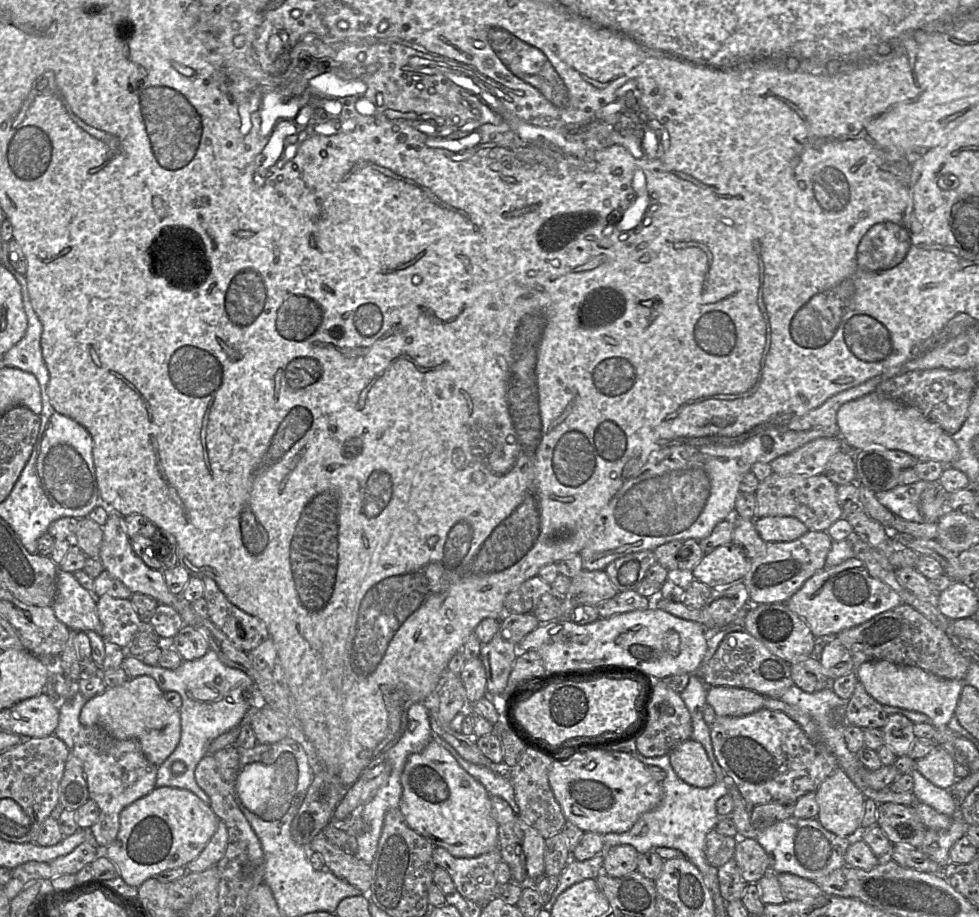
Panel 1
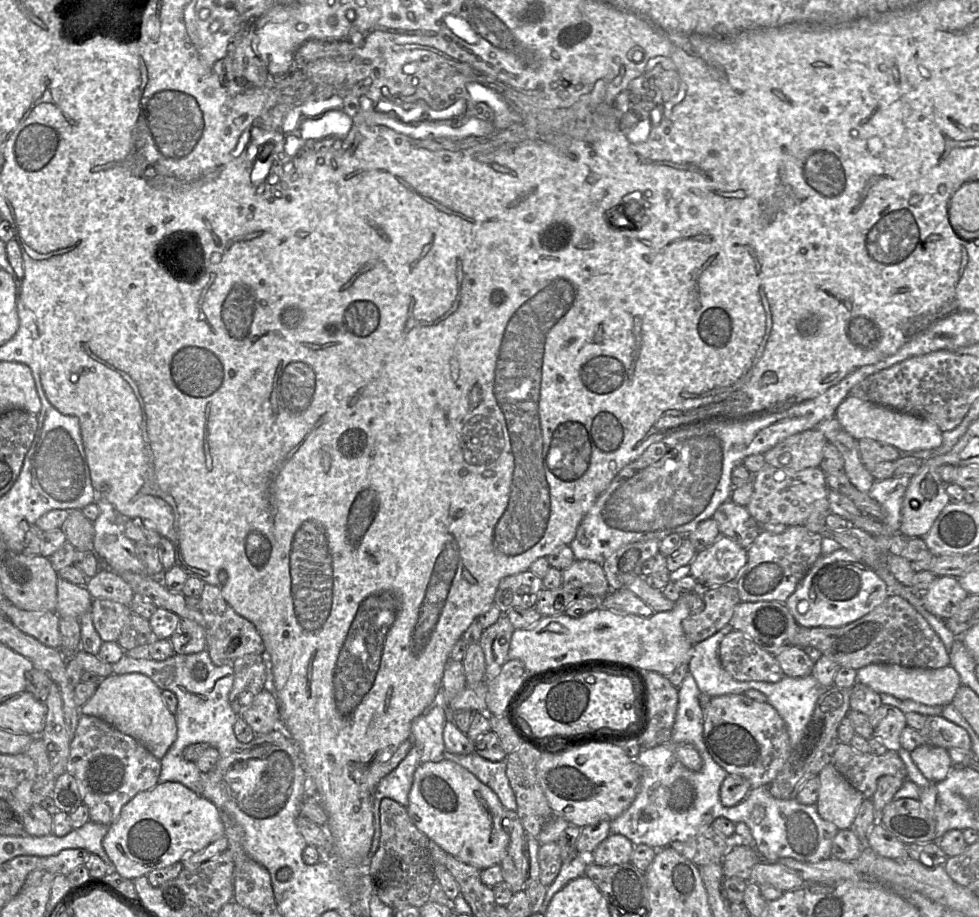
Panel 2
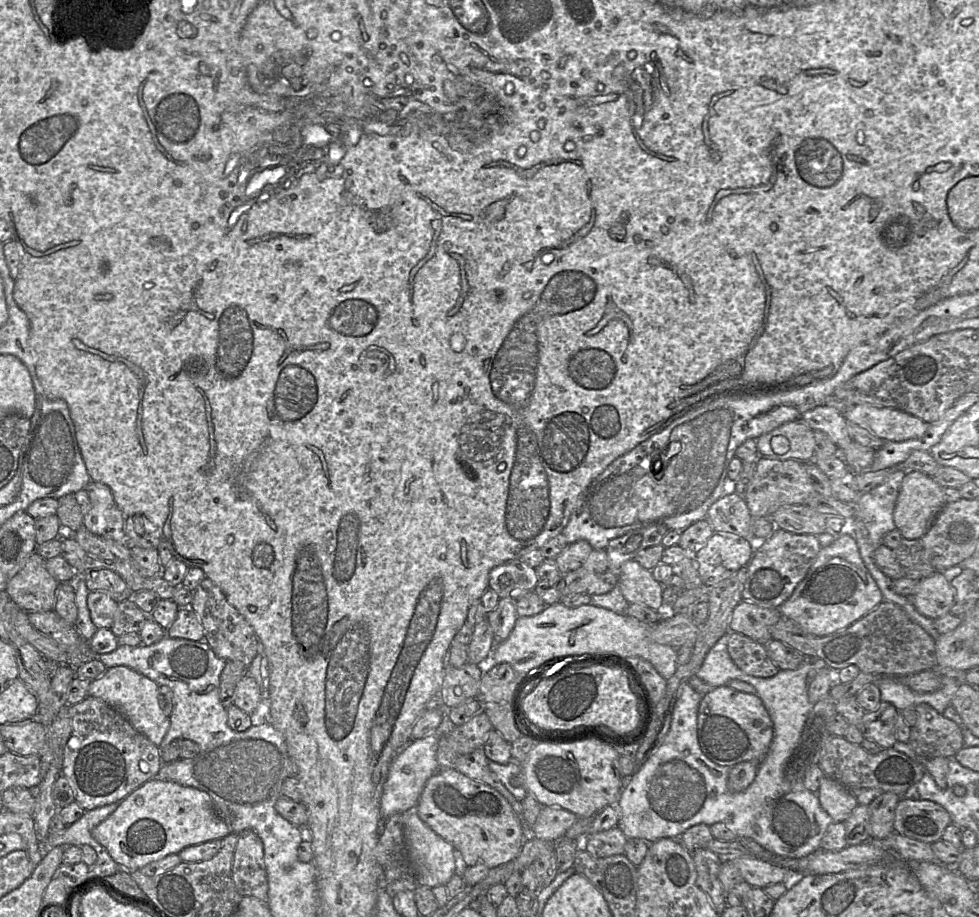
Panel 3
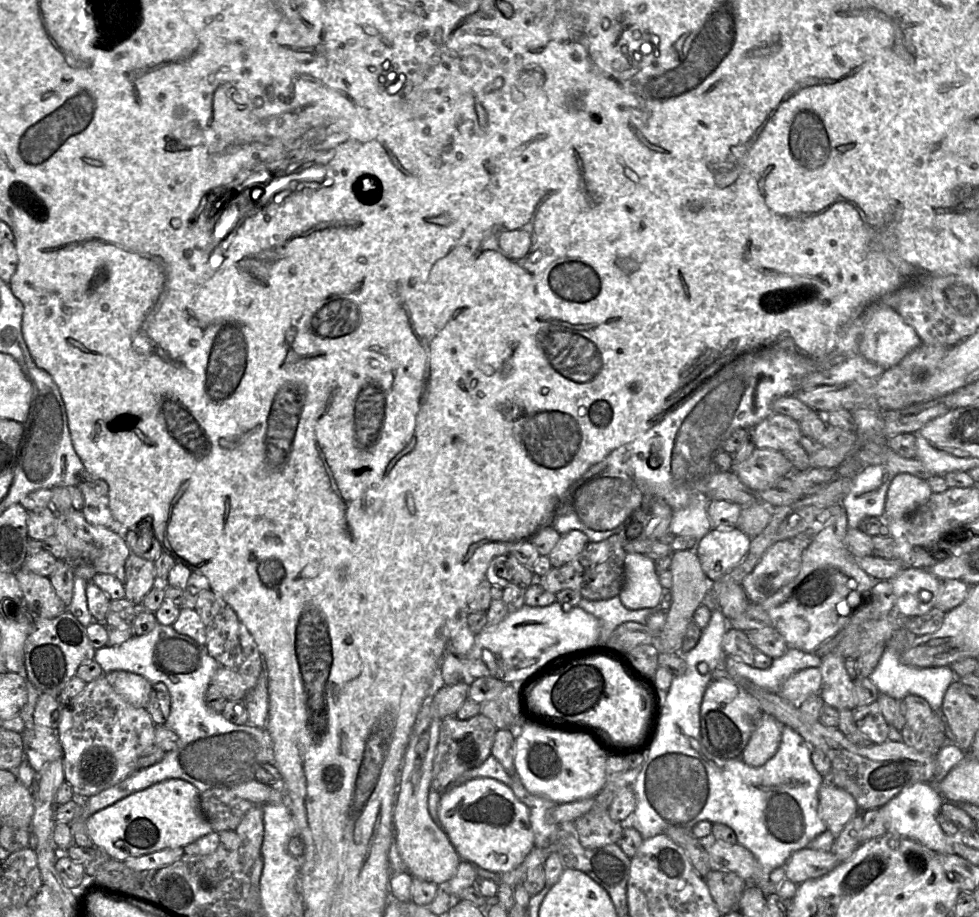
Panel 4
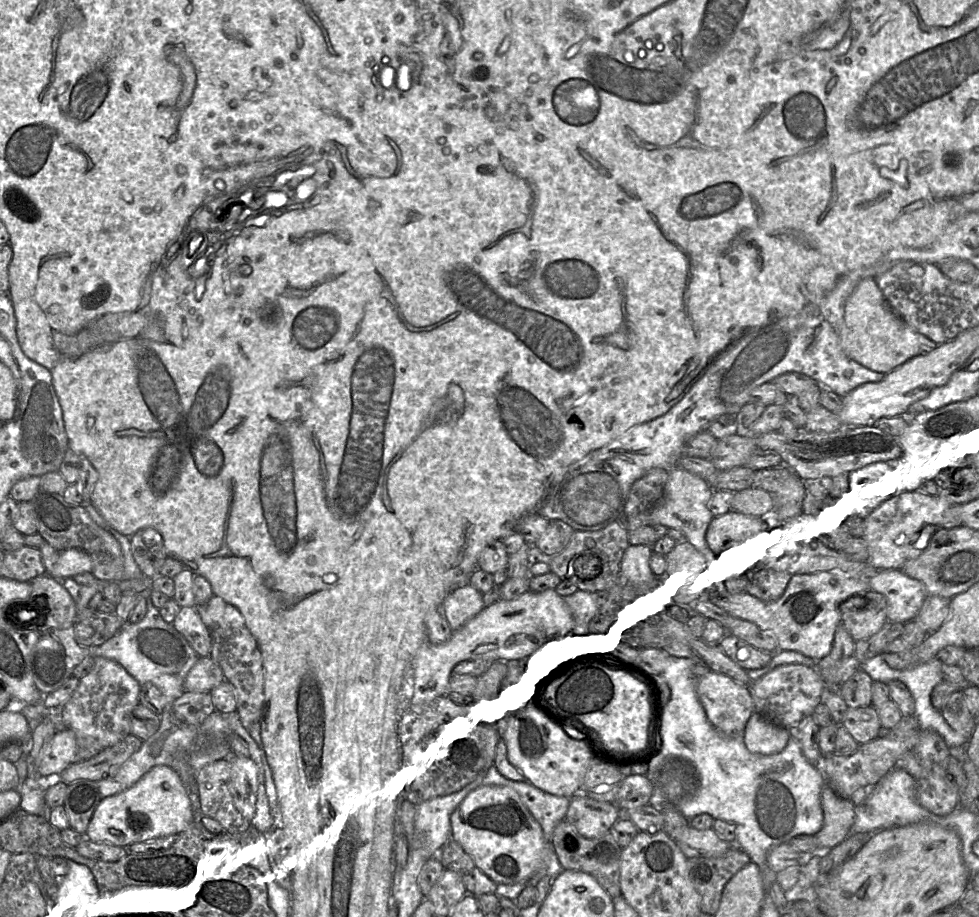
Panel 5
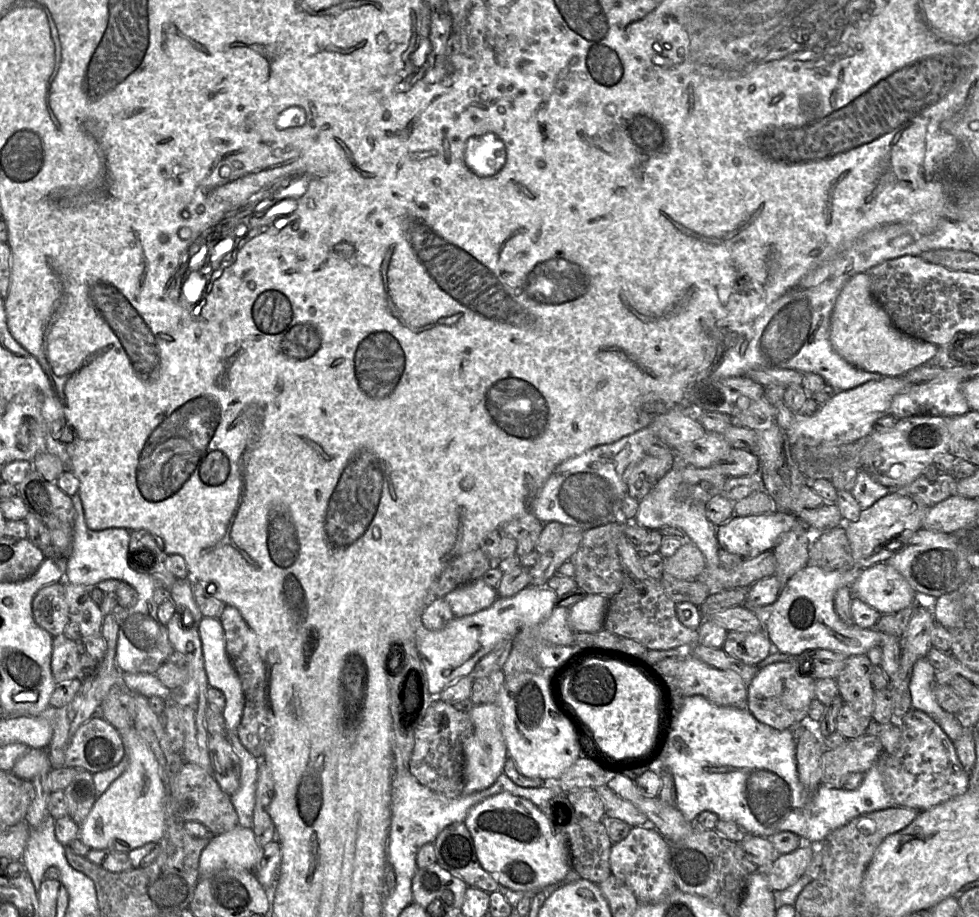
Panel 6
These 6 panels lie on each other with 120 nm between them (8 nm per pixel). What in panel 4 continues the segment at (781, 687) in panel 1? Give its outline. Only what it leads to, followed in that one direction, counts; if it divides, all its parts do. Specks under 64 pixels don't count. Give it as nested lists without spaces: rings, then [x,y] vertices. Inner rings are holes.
[[[729,628],[722,641],[725,655],[736,658],[743,663],[757,669],[768,669],[773,659],[753,646],[744,631]]]

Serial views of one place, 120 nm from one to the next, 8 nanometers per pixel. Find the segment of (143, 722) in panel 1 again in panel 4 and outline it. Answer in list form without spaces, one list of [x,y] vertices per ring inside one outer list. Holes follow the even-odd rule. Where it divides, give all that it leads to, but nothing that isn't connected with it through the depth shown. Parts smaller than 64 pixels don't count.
[[[116,670],[103,674],[113,689],[128,703],[135,707],[146,708],[152,683],[141,675]]]

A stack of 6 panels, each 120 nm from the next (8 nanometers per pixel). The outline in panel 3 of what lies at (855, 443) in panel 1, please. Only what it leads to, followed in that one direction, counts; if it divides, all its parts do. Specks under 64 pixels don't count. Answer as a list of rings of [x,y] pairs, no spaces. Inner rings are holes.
[[[858,405],[848,410],[844,417],[885,441],[917,439],[928,429],[928,423],[920,418],[893,408]]]

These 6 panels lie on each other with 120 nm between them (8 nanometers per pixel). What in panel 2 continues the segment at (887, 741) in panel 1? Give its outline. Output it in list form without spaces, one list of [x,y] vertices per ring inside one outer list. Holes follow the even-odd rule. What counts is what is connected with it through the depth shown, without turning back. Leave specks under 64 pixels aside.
[[[881,705],[869,717],[873,728],[873,737],[889,751],[898,752],[902,748],[900,734],[907,726],[905,714],[891,705]]]

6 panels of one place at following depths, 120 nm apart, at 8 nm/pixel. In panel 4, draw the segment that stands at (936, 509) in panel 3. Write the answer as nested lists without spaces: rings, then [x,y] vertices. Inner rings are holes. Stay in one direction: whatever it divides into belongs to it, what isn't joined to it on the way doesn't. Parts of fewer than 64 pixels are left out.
[[[898,474],[891,482],[883,517],[890,520],[912,515],[931,496],[928,483],[912,474]]]

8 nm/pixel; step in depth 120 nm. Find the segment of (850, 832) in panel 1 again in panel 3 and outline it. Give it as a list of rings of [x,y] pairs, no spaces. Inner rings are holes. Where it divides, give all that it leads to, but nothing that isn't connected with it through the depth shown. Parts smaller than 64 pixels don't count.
[[[829,777],[822,779],[817,796],[821,807],[836,823],[844,823],[859,805],[843,785]]]

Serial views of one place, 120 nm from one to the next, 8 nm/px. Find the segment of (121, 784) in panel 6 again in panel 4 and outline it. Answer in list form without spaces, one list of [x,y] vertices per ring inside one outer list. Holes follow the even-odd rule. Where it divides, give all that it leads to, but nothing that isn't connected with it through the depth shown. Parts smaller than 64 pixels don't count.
[[[163,780],[91,815],[86,821],[87,833],[96,849],[117,861],[165,848],[183,848],[213,832],[200,811],[199,799],[197,788],[186,780]]]

